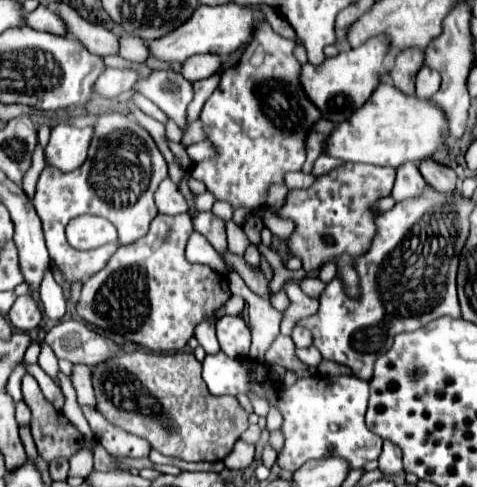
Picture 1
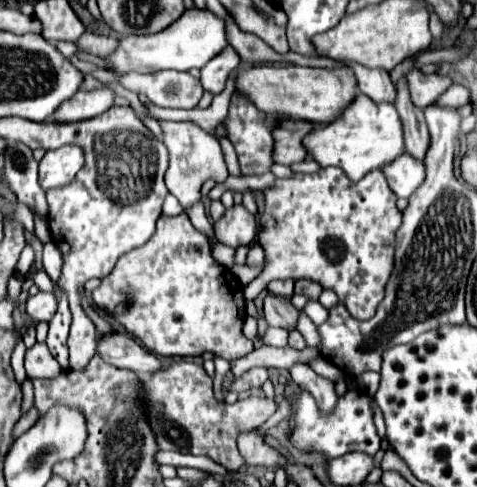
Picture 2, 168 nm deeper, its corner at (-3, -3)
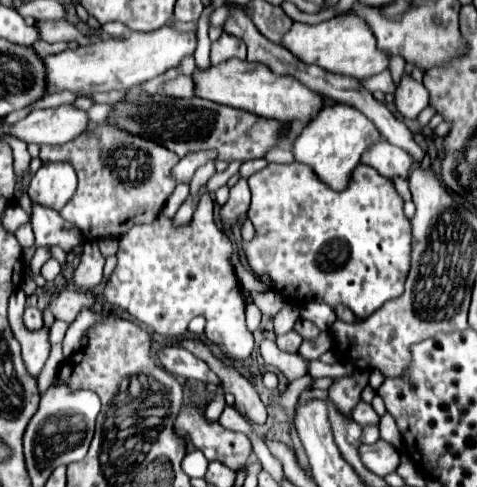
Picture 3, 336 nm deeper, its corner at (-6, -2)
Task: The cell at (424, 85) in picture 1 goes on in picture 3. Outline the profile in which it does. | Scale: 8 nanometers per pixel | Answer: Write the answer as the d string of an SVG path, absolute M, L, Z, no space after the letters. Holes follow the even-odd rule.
M402 76L402 82L394 92L394 106L406 120L414 120L420 110L428 106L428 92L424 84L418 84L412 76Z

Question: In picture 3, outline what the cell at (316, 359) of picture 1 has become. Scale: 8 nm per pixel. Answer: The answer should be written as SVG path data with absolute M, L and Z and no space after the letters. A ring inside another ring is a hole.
M368 372L364 376L344 376L336 378L336 382L328 390L328 400L336 406L336 410L350 418L352 408L360 402L360 392L368 384Z

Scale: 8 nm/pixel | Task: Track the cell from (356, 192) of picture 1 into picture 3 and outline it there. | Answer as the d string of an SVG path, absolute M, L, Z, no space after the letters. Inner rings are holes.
M292 162L292 164L268 164L260 172L252 174L248 178L248 184L250 184L250 190L252 190L252 206L250 206L248 218L252 220L256 234L254 234L254 238L250 242L242 244L244 256L246 256L250 268L252 268L252 272L256 276L262 276L262 274L270 276L274 292L282 294L288 304L304 306L308 302L324 302L330 308L336 308L338 304L342 304L342 306L350 308L356 318L364 320L366 316L376 312L384 302L404 294L404 282L406 282L406 276L408 276L408 270L410 270L410 254L412 254L412 228L410 228L410 220L402 212L402 204L404 204L402 198L394 192L394 188L390 188L388 178L380 176L374 168L370 168L366 164L358 164L358 168L354 168L354 172L350 176L348 188L342 190L342 192L336 192L336 190L328 188L326 184L322 184L308 166L298 164L298 162Z

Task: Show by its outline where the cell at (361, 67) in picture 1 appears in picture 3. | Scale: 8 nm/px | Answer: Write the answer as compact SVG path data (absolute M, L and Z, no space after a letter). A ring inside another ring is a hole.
M230 58L218 66L210 66L208 70L196 68L192 74L192 82L194 82L194 94L198 98L226 104L232 108L240 108L256 116L274 118L278 122L300 120L302 124L308 124L312 116L316 116L322 108L320 94L312 92L310 88L296 82L294 78L276 76L264 64L254 64L254 62L238 60L238 58Z

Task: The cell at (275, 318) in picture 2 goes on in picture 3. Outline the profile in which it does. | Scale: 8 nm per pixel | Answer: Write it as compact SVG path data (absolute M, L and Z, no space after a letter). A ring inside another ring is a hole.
M310 320L298 322L298 324L294 326L294 330L296 330L304 340L314 340L314 338L318 338L318 334L320 334L320 330L316 328L316 324L312 324Z

